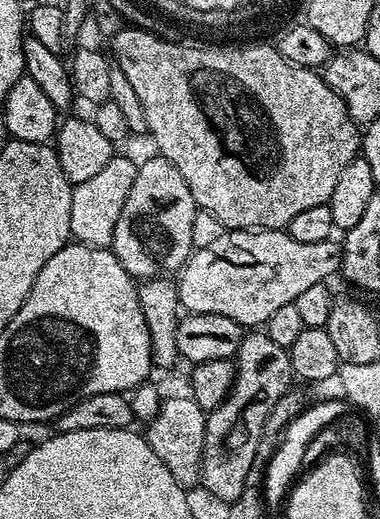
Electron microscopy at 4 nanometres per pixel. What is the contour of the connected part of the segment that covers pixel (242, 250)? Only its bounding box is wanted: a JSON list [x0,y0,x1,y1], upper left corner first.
[176,229,344,329]

